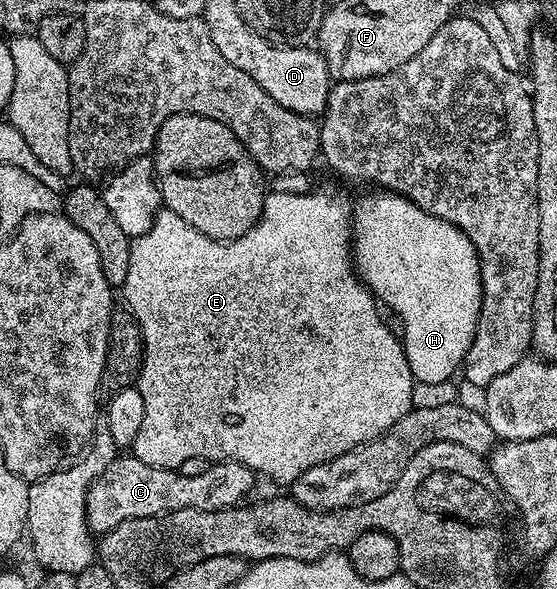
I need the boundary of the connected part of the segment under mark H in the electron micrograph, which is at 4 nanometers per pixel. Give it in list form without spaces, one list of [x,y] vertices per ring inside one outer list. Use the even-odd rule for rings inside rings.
[[[389,191],[373,192],[368,194],[367,197],[360,198],[358,205],[356,201],[352,209],[352,260],[354,263],[354,272],[362,278],[362,282],[370,288],[370,292],[374,294],[375,298],[387,310],[390,308],[402,320],[400,340],[405,348],[408,367],[412,371],[415,382],[444,383],[455,376],[454,372],[457,374],[461,370],[462,361],[466,357],[468,347],[472,347],[474,336],[476,335],[478,316],[480,315],[480,307],[482,306],[482,276],[480,275],[478,253],[475,251],[472,242],[468,239],[468,235],[464,235],[464,231],[460,231],[452,223],[448,223],[444,219],[440,219],[420,207],[416,207],[416,203],[412,203],[406,197],[401,197],[398,193],[391,193]]]

